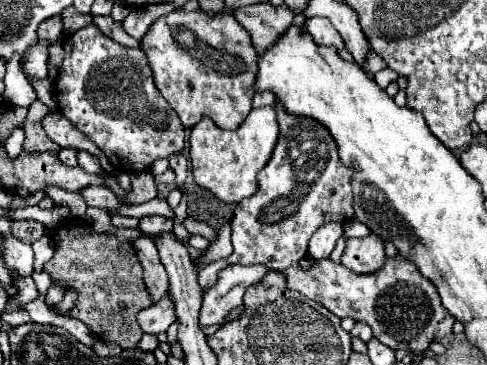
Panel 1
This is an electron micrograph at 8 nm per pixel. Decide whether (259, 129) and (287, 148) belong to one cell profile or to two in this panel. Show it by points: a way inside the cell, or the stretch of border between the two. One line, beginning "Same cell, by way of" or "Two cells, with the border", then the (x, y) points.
Two cells, with the border (236, 205), (258, 192), (258, 173), (270, 161), (271, 154), (278, 144), (279, 126), (277, 124), (277, 116), (275, 116), (275, 106)

